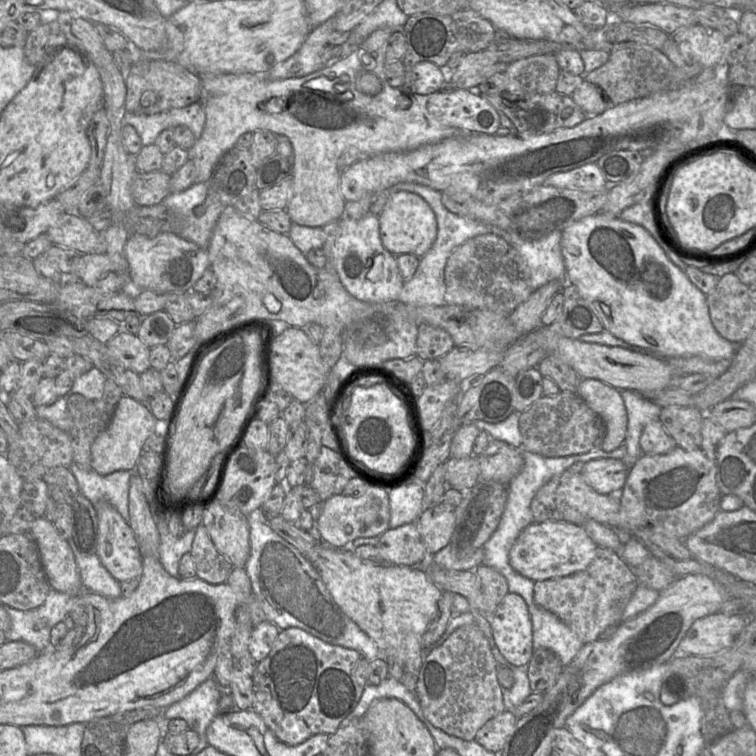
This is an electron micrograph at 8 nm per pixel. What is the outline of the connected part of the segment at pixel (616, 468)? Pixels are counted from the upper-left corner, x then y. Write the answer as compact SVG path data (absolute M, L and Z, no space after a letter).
M597 458L584 464L581 475L598 493L618 494L625 484L628 469L625 460Z

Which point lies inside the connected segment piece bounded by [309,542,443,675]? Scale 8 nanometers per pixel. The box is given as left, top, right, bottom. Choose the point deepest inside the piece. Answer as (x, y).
(394, 605)

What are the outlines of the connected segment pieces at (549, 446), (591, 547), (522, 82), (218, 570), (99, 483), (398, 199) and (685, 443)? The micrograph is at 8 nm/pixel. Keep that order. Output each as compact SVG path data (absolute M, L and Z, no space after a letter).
M560 391L552 396L543 395L531 404L520 413L519 429L522 437L522 448L547 457L584 454L593 449L599 449L606 433L602 419L575 392L567 391Z
M561 520L532 522L512 545L510 564L534 582L554 579L585 570L593 561L597 547L582 525Z
M540 54L509 64L503 98L510 102L555 91L560 67L552 54Z
M203 525L195 529L194 540L189 553L195 561L196 578L209 584L225 583L234 568L230 561L217 550Z
M73 462L70 466L80 492L94 504L106 501L114 506L121 516L129 522L129 487L132 472L115 471L101 475L92 469L80 467Z
M393 192L378 218L382 244L395 256L413 254L422 257L430 250L437 237L437 221L431 206L414 193Z
M662 407L658 420L676 441L686 450L700 449L701 424L704 413L695 407Z

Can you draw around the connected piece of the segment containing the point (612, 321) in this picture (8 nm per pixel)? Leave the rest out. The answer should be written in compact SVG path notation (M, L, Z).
M597 213L578 220L561 231L565 283L577 287L606 331L628 344L665 356L700 356L709 360L732 360L739 344L723 337L713 327L706 295L693 285L642 226L620 217Z

